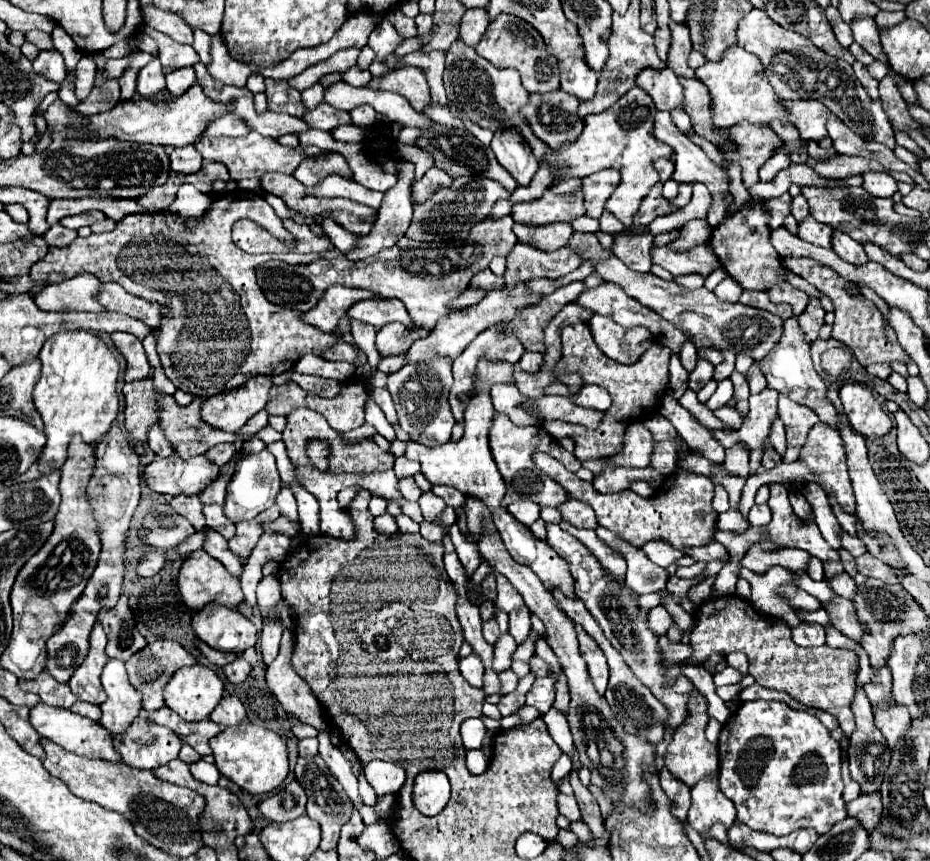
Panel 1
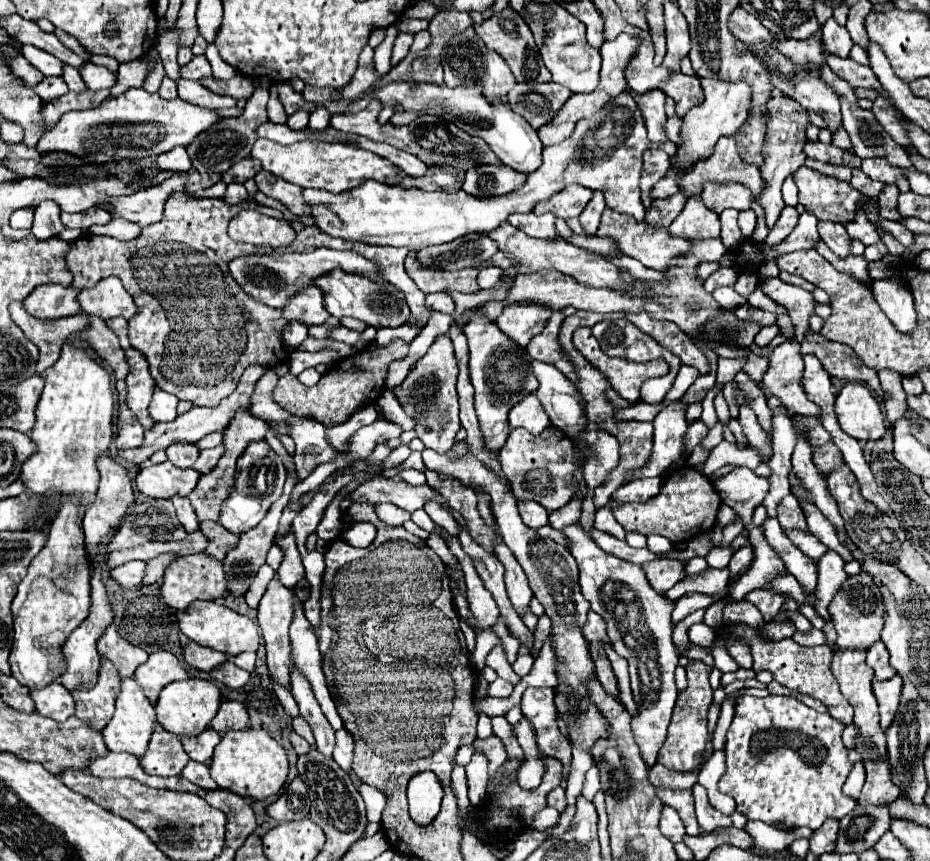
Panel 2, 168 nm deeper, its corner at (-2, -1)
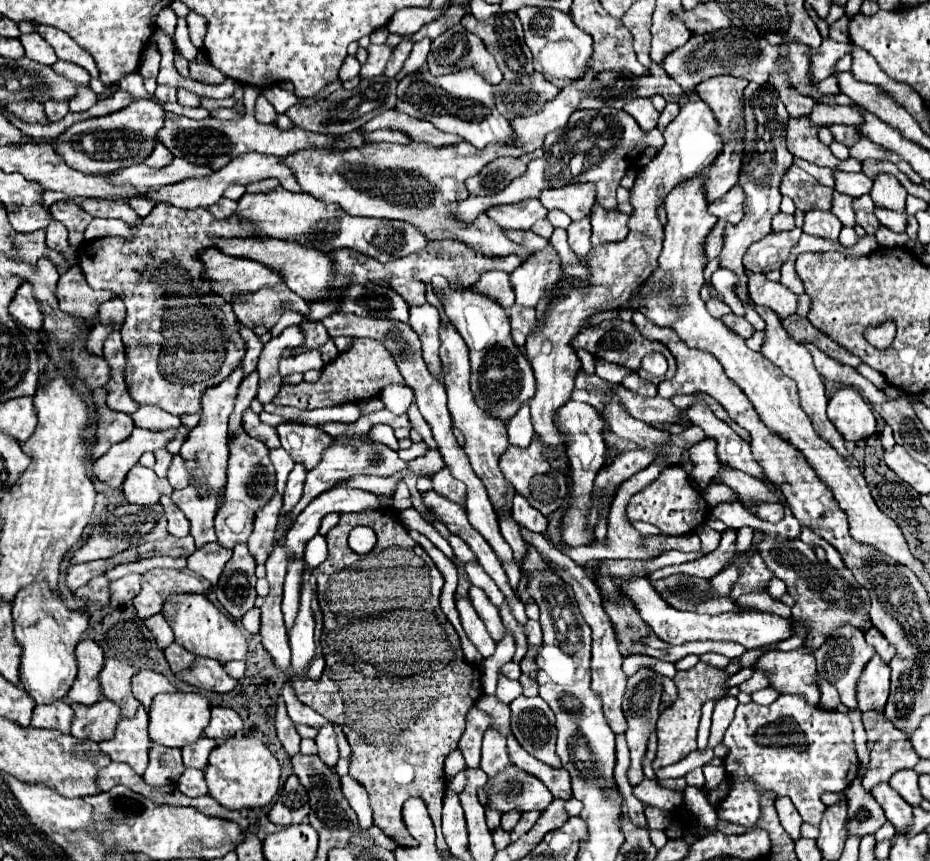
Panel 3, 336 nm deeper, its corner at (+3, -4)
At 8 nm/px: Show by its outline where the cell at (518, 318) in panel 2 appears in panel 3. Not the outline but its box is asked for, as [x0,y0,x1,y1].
[510,244,560,308]

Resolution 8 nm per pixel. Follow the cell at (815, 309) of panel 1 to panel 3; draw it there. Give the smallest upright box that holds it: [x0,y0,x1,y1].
[746,272,796,318]

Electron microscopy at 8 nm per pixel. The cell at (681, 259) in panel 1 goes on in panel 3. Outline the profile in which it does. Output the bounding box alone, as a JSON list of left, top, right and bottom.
[590,204,628,246]

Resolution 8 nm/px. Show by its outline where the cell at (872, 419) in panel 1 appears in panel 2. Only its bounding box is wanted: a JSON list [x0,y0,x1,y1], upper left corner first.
[835,383,887,441]

